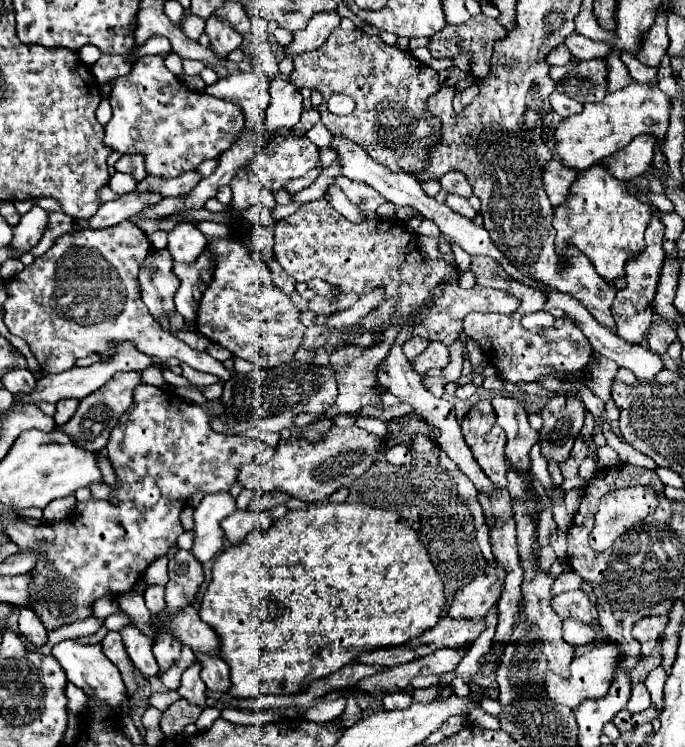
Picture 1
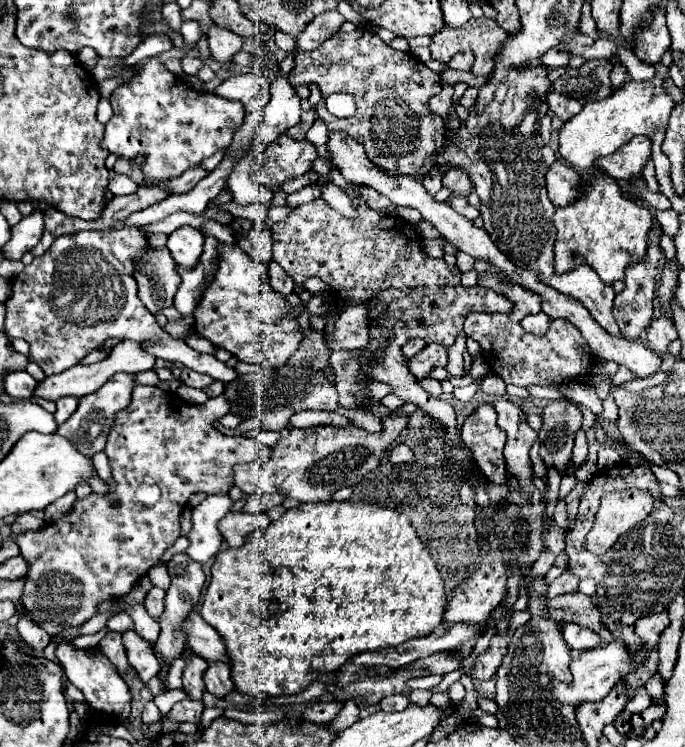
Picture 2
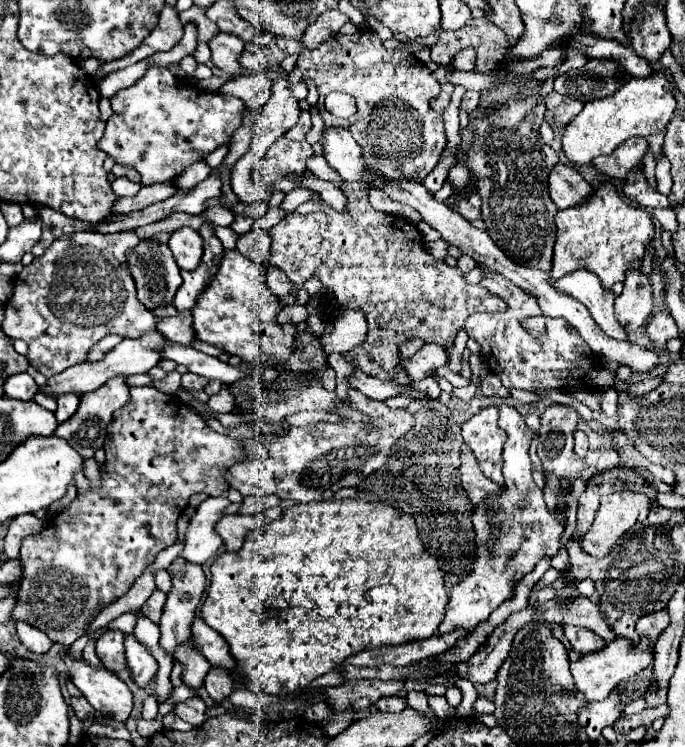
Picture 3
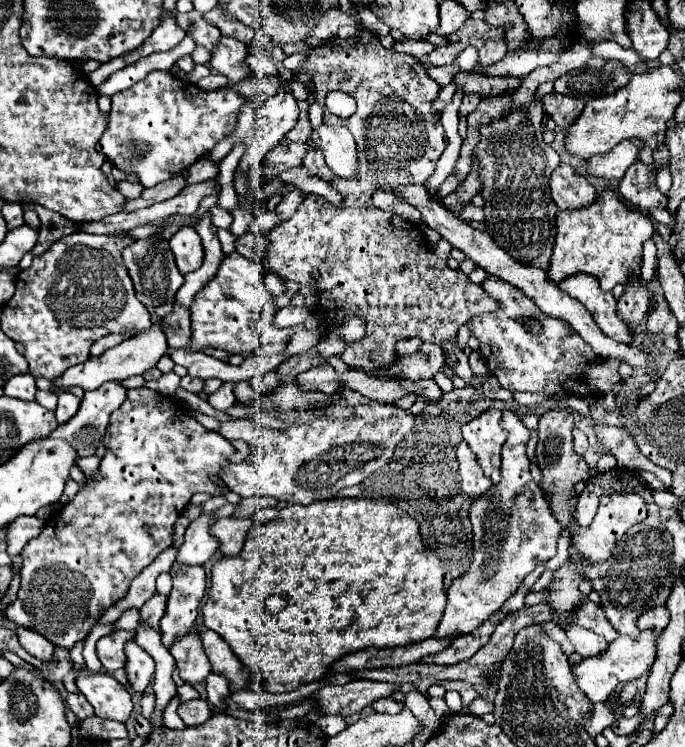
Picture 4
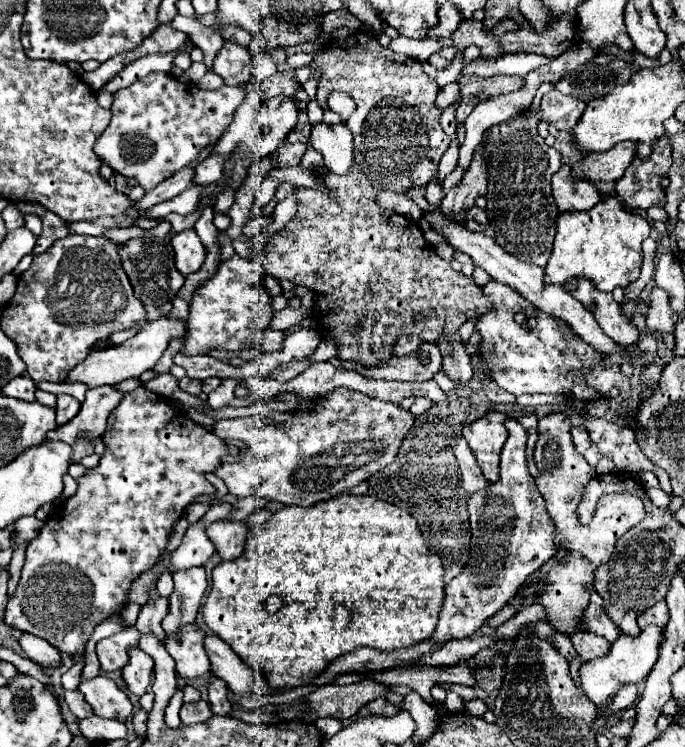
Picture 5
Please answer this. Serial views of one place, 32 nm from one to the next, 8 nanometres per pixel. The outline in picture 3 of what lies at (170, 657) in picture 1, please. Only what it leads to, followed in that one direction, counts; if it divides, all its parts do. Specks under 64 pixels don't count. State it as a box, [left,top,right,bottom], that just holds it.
[160,558,206,654]

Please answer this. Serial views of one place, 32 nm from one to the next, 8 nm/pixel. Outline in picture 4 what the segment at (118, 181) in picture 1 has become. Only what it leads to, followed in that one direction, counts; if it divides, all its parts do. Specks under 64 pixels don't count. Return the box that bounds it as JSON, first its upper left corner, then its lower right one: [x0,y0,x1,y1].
[118,182,144,200]

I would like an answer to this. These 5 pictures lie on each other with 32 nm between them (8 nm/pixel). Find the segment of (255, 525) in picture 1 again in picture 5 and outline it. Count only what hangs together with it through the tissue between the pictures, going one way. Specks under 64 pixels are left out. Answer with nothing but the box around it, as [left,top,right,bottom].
[206,520,246,560]

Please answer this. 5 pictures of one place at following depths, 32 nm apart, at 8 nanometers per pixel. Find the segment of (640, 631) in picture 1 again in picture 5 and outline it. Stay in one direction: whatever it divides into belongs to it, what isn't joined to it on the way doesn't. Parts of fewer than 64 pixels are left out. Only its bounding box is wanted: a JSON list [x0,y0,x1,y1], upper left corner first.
[638,602,668,628]

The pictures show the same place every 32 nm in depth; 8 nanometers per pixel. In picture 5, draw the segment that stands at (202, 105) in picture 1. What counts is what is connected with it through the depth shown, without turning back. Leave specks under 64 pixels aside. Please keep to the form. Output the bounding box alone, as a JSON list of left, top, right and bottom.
[94,72,246,190]

